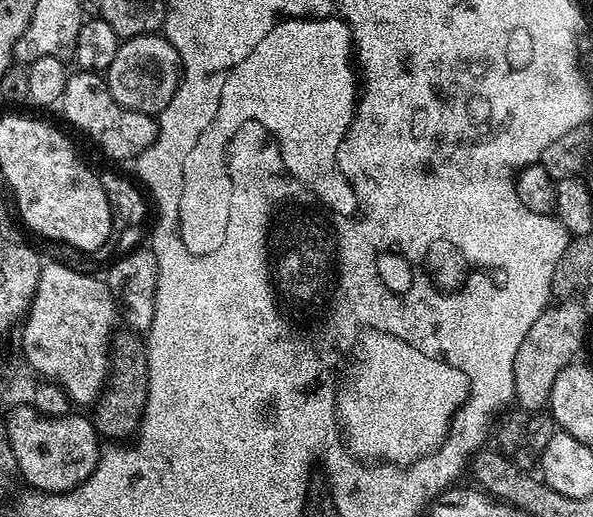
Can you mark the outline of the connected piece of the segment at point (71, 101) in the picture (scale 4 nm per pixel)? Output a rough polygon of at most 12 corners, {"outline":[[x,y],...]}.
{"outline":[[68,74],[63,115],[111,159],[134,161],[158,122],[113,101],[106,78]]}

